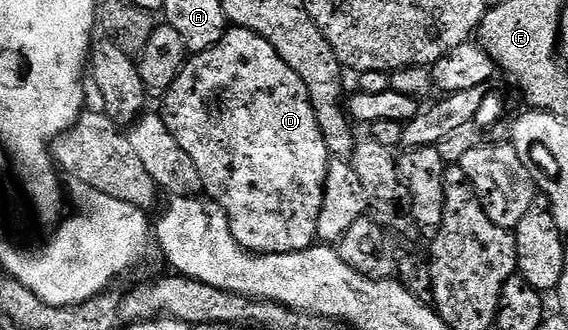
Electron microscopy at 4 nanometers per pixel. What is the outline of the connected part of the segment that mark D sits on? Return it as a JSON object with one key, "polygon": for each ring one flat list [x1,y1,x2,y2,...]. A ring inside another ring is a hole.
{"polygon":[[228,27,226,34,213,46,204,52,196,52,184,64,179,77,173,82,173,86,162,97,163,109,161,115,163,124,177,138,177,146,193,158,193,166,197,168,197,174,203,183,203,192,210,199,215,201,221,210,229,218,229,230,233,238,246,251,252,254,262,254,264,256,283,256,287,252,303,252,312,247,317,240,317,218,321,218,321,202,323,201,323,191,325,190,325,174,327,173,327,163,333,159,332,153,327,151,325,138,321,138,321,126,317,126,317,114,313,114,313,106,309,102,309,94,305,90,305,82,273,50,261,34,253,34,253,30,244,28]]}

